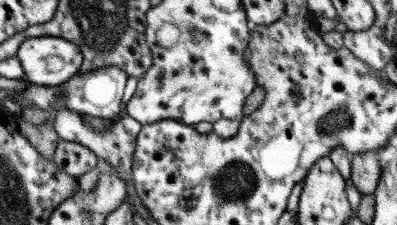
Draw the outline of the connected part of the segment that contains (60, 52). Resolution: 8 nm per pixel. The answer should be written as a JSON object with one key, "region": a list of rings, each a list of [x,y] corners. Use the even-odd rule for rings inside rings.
{"region":[[[60,37],[26,38],[17,50],[25,78],[40,86],[58,86],[79,72],[83,54],[78,45]]]}

